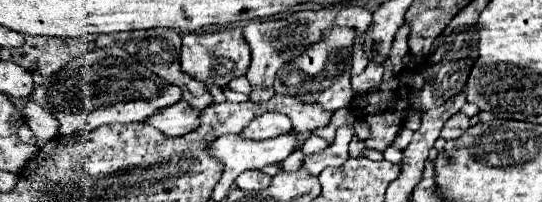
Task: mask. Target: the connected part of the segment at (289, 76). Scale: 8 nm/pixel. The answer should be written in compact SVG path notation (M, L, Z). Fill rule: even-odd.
M337 26L325 30L323 34L325 36L321 38L321 42L313 44L313 48L309 46L295 60L281 66L281 70L275 76L275 92L299 96L305 102L315 102L329 110L339 110L343 106L349 106L353 98L349 74L351 74L351 46L355 40L355 30Z

